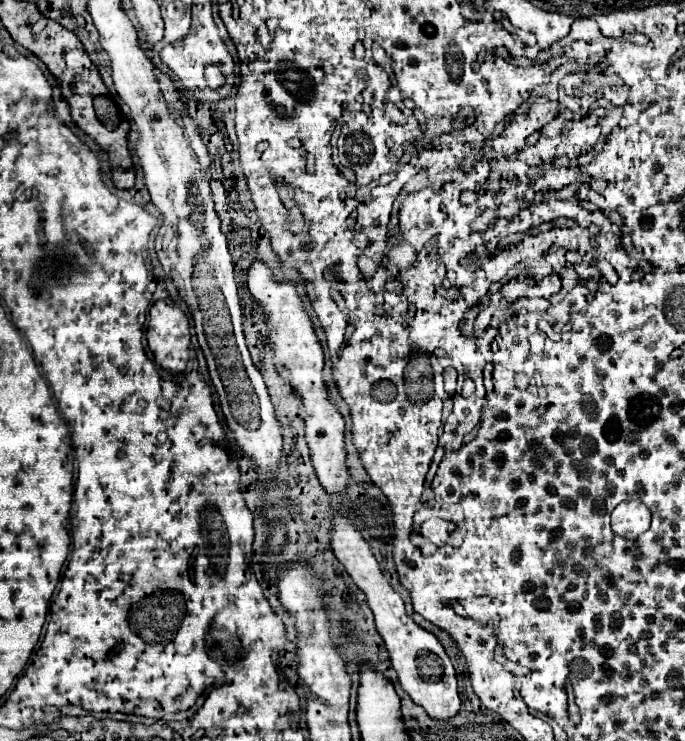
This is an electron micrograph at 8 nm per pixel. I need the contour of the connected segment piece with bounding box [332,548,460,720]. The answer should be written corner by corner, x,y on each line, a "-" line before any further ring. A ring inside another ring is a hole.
332,548
338,562
346,568
346,572
352,576
356,586
366,594
368,606
374,612
378,634
384,638
392,668
398,674
398,682
402,690
424,710
430,712
432,718
446,720
454,716
460,710
460,694
456,688
456,672
454,666
444,652
442,644
434,634
420,628
404,608
404,600
400,594
390,586
388,578
382,574
372,548

